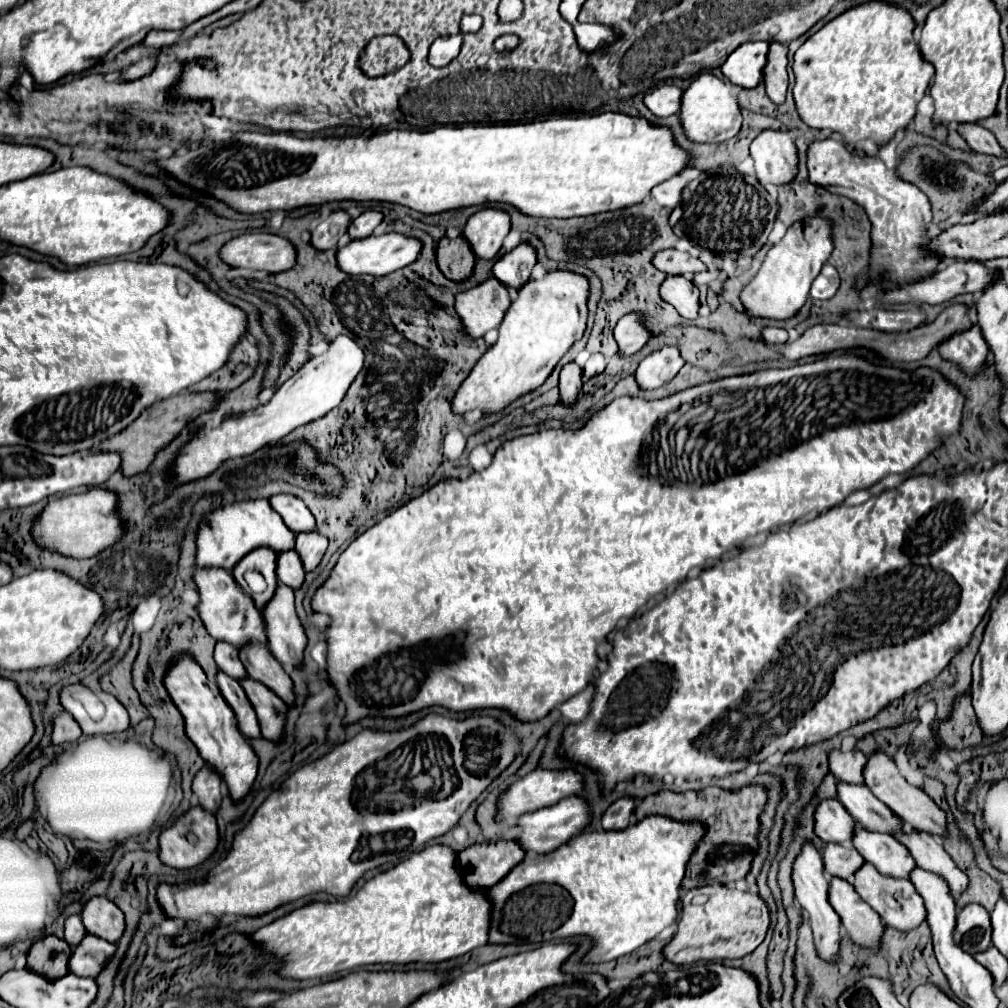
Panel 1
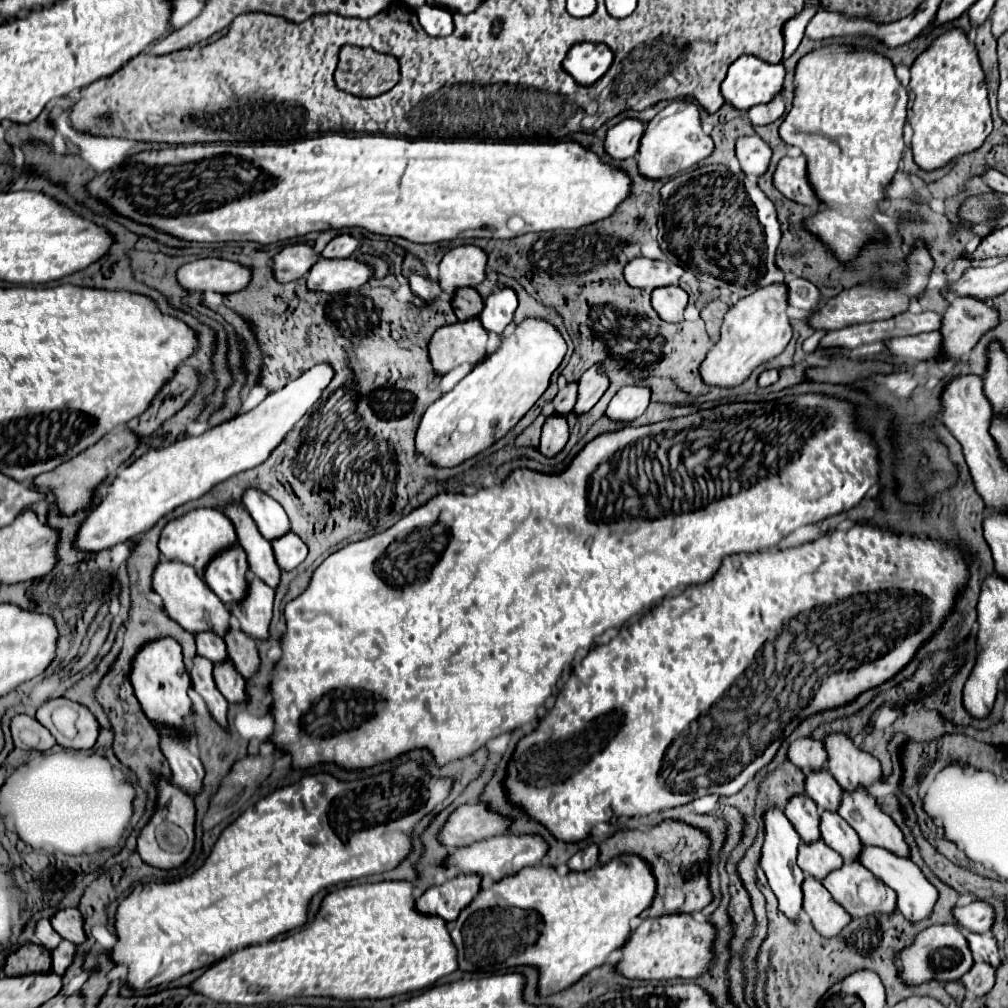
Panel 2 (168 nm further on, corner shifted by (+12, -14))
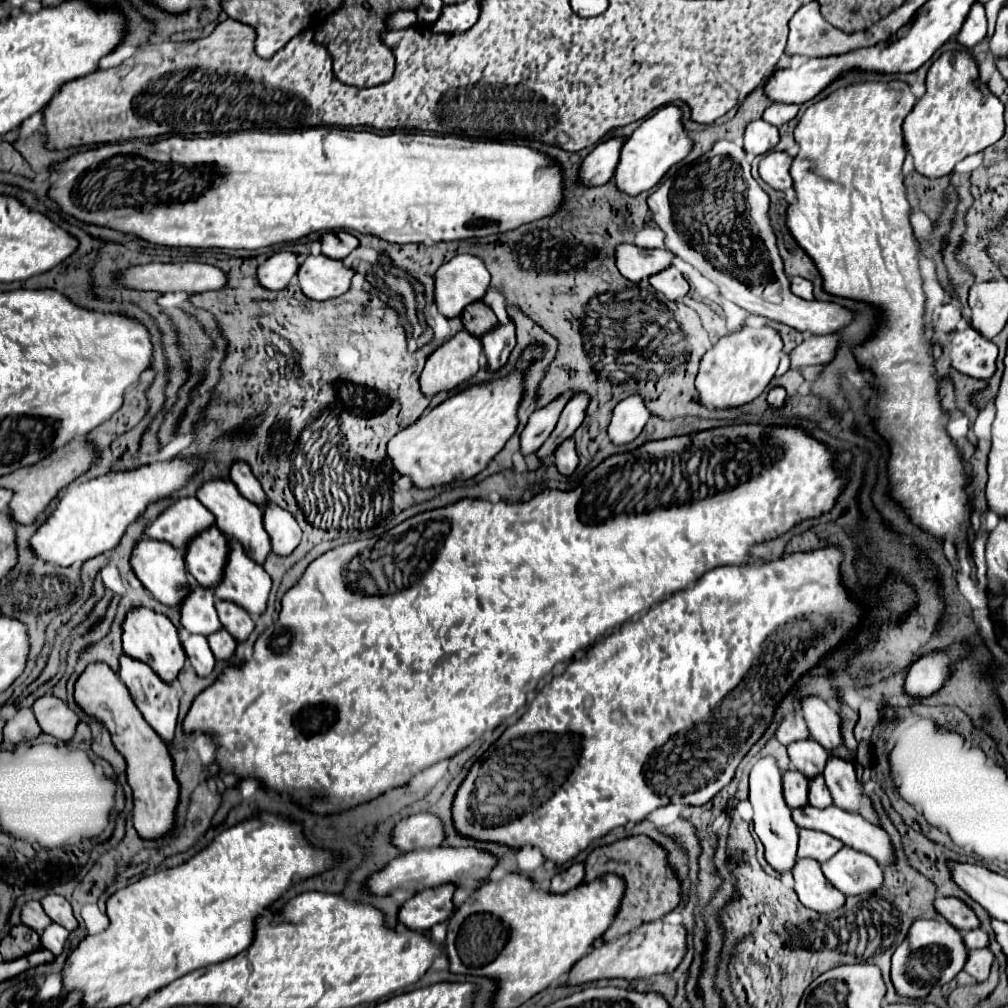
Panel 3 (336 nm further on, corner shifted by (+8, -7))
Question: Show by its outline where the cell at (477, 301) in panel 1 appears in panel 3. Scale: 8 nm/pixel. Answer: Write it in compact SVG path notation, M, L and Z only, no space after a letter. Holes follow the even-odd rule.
M463 329L427 357L427 365L425 365L425 369L421 373L421 381L419 381L421 391L425 395L433 397L439 391L453 389L453 387L469 381L481 369L481 365L483 365L483 343L479 337L475 337L467 329Z

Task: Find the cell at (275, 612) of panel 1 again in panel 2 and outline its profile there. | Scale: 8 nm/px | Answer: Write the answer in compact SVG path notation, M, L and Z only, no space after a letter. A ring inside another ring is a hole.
M247 570L247 598L243 598L243 602L237 602L235 606L229 606L231 616L239 620L239 626L245 634L253 638L269 636L273 594L273 588L269 588L261 578L255 578L255 574Z

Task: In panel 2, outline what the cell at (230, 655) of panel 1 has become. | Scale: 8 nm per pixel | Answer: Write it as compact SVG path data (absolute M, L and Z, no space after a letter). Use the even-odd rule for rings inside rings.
M199 632L199 634L195 634L195 644L197 644L197 654L209 658L211 662L223 662L227 658L225 642L215 632Z

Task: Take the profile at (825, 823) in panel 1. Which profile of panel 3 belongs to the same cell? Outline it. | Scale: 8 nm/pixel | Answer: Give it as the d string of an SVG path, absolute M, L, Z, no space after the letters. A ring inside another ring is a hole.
M787 771L783 775L783 795L791 809L803 809L809 805L809 779L799 771Z

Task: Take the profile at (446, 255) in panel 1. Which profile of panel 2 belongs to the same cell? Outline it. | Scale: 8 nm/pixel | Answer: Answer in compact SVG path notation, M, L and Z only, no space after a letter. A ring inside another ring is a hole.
M461 288L455 292L451 306L459 322L467 322L471 318L477 318L483 312L483 298L473 288Z

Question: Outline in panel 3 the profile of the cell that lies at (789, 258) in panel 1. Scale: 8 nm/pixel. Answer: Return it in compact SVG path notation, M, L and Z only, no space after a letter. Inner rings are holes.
M743 325L739 331L721 337L701 359L697 373L697 393L703 405L713 407L739 407L753 401L773 379L779 367L779 353L783 349L781 333L769 325L749 327Z

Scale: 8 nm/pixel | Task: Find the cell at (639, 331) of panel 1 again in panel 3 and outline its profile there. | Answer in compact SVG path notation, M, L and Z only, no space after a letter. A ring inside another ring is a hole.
M589 393L573 395L573 397L569 399L569 403L565 405L565 409L563 409L563 413L561 413L561 417L559 417L559 423L557 423L555 431L553 431L551 437L543 443L543 447L537 451L537 455L539 455L541 459L543 459L545 455L551 455L551 453L555 451L555 447L557 447L563 439L567 439L567 437L571 437L571 435L575 433L575 429L577 429L577 427L583 423L583 419L585 419L585 409L587 409L589 401L591 401L591 395L589 395Z

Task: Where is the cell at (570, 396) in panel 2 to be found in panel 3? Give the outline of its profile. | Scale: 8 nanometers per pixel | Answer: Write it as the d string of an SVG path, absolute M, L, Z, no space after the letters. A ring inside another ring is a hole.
M565 391L563 395L555 397L551 403L547 403L547 405L543 405L543 407L539 407L531 413L529 423L521 433L521 453L523 455L537 451L549 439L549 435L555 429L555 423L559 419L565 403L571 397L573 397L573 393Z

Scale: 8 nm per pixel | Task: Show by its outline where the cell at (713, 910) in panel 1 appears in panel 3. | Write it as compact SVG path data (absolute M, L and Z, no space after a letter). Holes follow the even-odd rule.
M663 921L643 923L635 931L629 931L627 935L615 941L605 941L601 947L591 949L583 959L579 959L579 963L575 963L567 983L577 985L577 983L587 983L597 979L611 979L611 977L621 977L631 981L631 979L671 973L679 967L685 953L687 953L685 925L669 925Z

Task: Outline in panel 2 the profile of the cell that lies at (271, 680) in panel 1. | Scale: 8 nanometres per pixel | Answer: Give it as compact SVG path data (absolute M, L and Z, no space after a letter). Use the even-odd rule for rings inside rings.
M237 624L229 626L229 634L223 640L227 644L227 654L235 662L237 670L243 674L243 678L251 678L259 666L257 642L251 636L243 634Z

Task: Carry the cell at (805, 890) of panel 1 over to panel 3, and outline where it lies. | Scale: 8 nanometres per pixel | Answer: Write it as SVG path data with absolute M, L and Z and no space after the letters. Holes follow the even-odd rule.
M765 757L757 761L749 775L749 803L753 805L755 817L755 833L759 835L763 847L765 847L765 859L777 873L791 873L791 869L797 863L797 839L799 839L799 827L791 817L791 809L787 807L783 799L783 779L781 771L777 769L777 763L773 757Z

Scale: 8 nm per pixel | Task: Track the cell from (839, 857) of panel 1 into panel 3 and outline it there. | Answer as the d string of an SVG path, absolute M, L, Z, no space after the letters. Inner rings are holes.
M801 829L799 831L799 851L797 851L797 857L799 859L815 859L819 863L825 863L841 847L843 847L843 843L839 843L839 839L835 839L835 837L827 835L827 833Z

